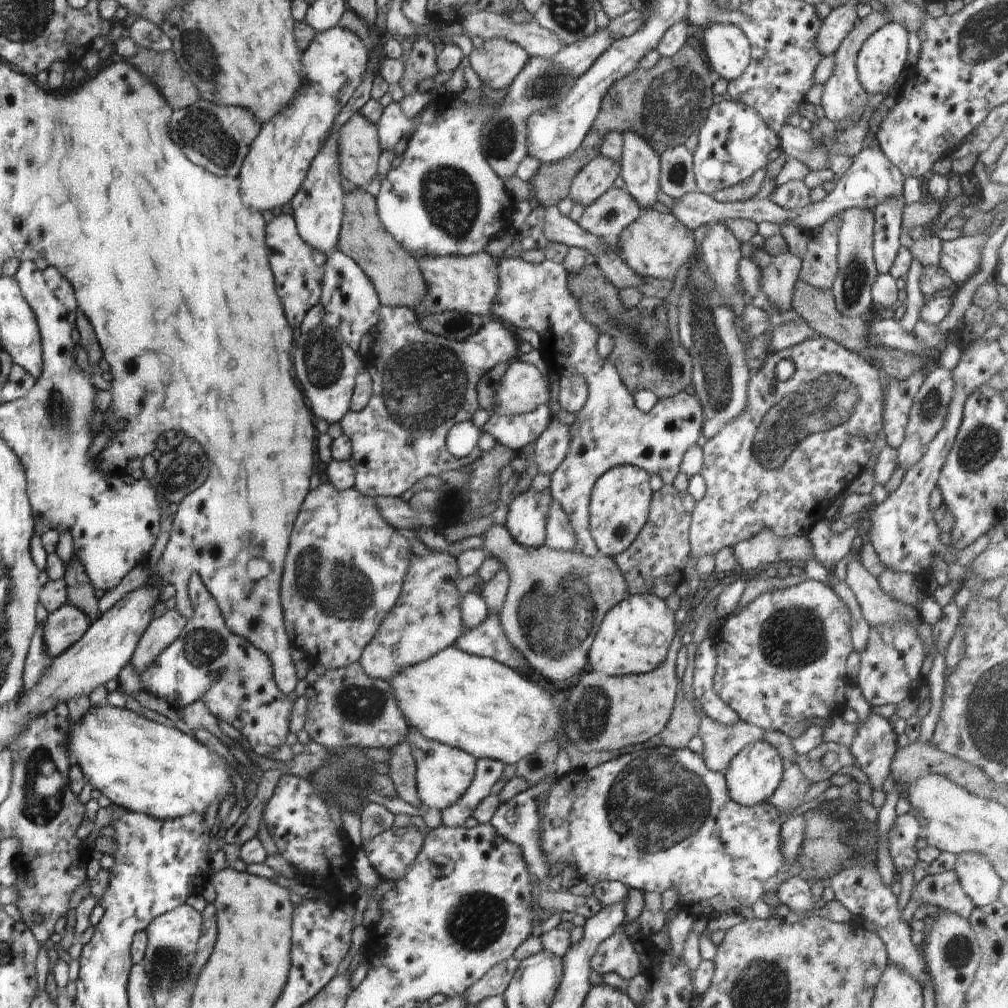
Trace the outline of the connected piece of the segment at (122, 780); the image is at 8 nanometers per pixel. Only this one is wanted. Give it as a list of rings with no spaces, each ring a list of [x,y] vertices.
[[[92,705],[84,717],[78,722],[70,722],[70,726],[67,734],[69,756],[76,760],[75,764],[85,774],[87,783],[91,782],[94,789],[100,790],[112,804],[123,809],[160,820],[195,812],[204,815],[210,802],[216,799],[221,802],[235,788],[229,776],[229,770],[235,768],[226,764],[225,759],[175,727],[156,723],[126,707]]]

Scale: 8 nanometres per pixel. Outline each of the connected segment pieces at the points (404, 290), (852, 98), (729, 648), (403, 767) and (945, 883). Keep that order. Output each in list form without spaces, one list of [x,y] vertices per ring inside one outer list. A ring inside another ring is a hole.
[[[365,189],[344,191],[343,219],[336,250],[349,256],[366,273],[382,305],[408,307],[421,312],[421,300],[427,286],[417,260],[383,227],[377,213],[376,199]]]
[[[883,6],[883,12],[872,11],[867,17],[861,20],[861,23],[854,27],[848,36],[840,43],[837,51],[834,53],[834,68],[828,80],[822,85],[821,106],[824,109],[825,117],[833,123],[840,123],[849,119],[852,115],[862,112],[867,106],[870,95],[863,89],[857,75],[855,65],[859,48],[863,42],[873,33],[876,32],[886,22],[892,20],[891,15]],[[886,12],[886,14],[884,14]]]
[[[804,578],[798,585],[787,587],[783,590],[772,589],[757,596],[750,603],[746,604],[738,614],[735,612],[723,621],[722,625],[713,636],[715,651],[717,652],[717,665],[713,678],[713,685],[716,694],[726,703],[740,720],[756,725],[763,731],[772,729],[783,732],[790,738],[802,734],[808,726],[814,723],[824,724],[832,717],[839,716],[845,709],[844,690],[849,684],[846,676],[846,659],[853,651],[853,642],[851,639],[851,616],[848,607],[842,602],[842,599],[832,590],[832,587],[826,583]]]
[[[409,742],[396,745],[390,749],[391,758],[388,761],[390,775],[388,775],[397,790],[397,796],[404,802],[423,808],[422,801],[418,796],[416,765],[409,747]]]
[[[944,870],[935,875],[926,875],[911,892],[911,899],[901,912],[908,924],[920,905],[937,905],[942,910],[951,910],[962,918],[969,919],[975,904],[960,886],[956,871]]]

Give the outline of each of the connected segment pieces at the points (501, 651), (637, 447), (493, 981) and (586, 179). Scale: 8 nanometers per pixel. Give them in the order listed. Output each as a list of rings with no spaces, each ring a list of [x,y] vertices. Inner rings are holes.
[[[488,613],[488,618],[484,619],[484,622],[476,628],[469,629],[462,627],[462,634],[458,637],[454,646],[460,650],[467,652],[471,655],[478,655],[481,657],[490,657],[492,660],[498,661],[500,664],[505,664],[507,667],[513,668],[518,672],[528,672],[529,666],[522,665],[519,660],[521,656],[516,654],[516,650],[511,645],[511,642],[506,638],[504,629],[499,621],[499,613]]]
[[[521,258],[502,260],[497,264],[498,290],[491,306],[490,318],[498,318],[510,328],[533,329],[543,342],[540,349],[545,353],[552,371],[561,377],[576,374],[586,381],[586,402],[576,413],[576,420],[569,426],[569,451],[560,466],[551,474],[549,491],[551,498],[557,500],[568,515],[577,541],[574,552],[595,556],[597,550],[589,529],[589,502],[596,480],[611,468],[632,465],[643,468],[649,475],[658,474],[664,485],[672,485],[679,473],[684,454],[700,438],[704,418],[699,400],[685,390],[674,396],[658,399],[650,412],[643,413],[636,408],[634,397],[624,386],[614,363],[609,357],[602,359],[596,352],[600,332],[582,316],[578,301],[568,288],[567,273],[563,263],[548,259],[541,263],[529,263]]]
[[[512,956],[490,968],[480,980],[477,980],[461,994],[466,1007],[468,1004],[477,1005],[481,1000],[494,995],[502,996],[514,973],[518,970],[519,964],[520,960]]]
[[[600,154],[573,178],[568,197],[587,207],[612,187],[620,171],[618,162]]]

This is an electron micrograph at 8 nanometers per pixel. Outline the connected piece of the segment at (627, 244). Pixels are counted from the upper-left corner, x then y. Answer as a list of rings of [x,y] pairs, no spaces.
[[[650,208],[616,237],[616,254],[643,278],[675,278],[680,266],[695,257],[694,235],[671,213]]]

